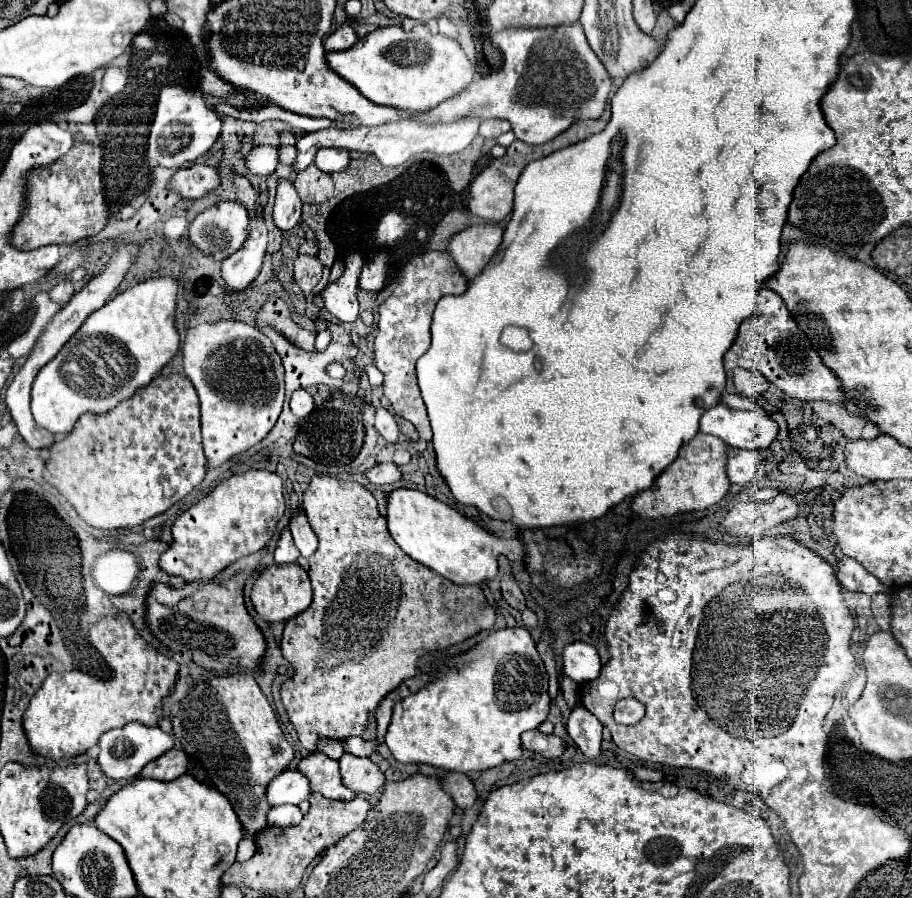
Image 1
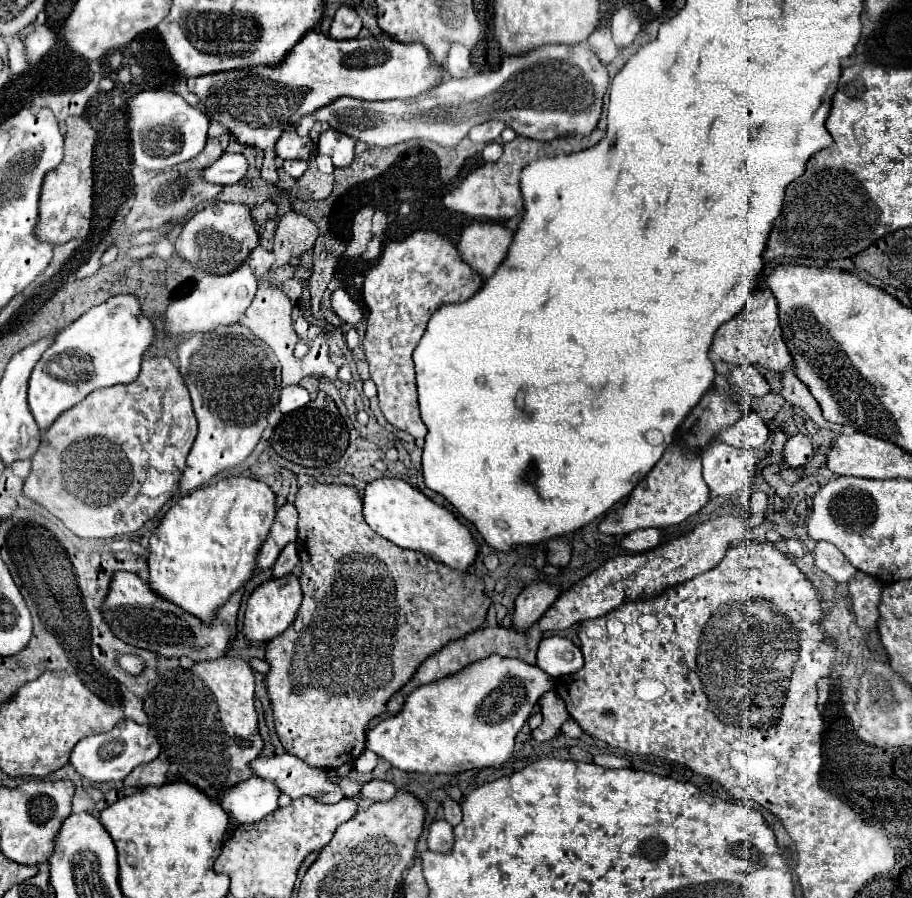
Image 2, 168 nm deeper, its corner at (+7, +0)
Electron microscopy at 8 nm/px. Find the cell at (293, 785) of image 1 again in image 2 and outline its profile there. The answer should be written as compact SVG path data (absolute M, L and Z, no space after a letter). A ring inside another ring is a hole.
M252 776L234 788L224 788L220 804L234 822L254 824L278 808L280 794L270 780Z

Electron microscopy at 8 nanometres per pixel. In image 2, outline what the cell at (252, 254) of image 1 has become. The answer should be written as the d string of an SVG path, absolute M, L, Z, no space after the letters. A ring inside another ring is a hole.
M240 264L234 272L228 272L228 276L212 276L206 274L196 290L184 298L174 300L166 310L166 330L170 334L186 334L186 332L212 332L218 326L228 326L238 320L238 316L250 306L252 298L256 296L258 280L252 272L252 268L246 264Z

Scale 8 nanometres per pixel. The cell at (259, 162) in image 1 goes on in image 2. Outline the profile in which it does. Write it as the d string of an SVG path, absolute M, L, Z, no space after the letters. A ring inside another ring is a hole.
M282 132L276 144L276 156L282 160L288 160L288 158L308 160L312 150L314 150L314 144L310 136L298 136L296 132Z

